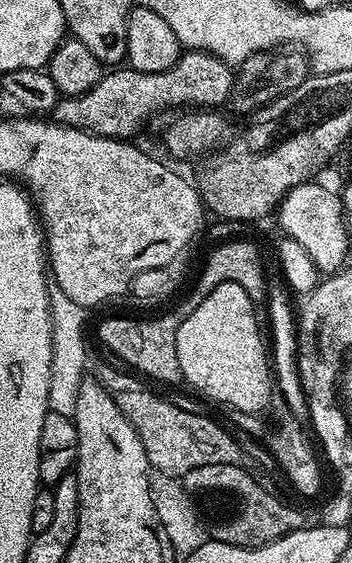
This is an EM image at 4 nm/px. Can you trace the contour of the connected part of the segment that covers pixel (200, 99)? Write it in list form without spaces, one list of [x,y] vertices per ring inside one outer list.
[[[185,50],[175,66],[162,72],[140,72],[128,66],[117,66],[106,71],[101,80],[91,86],[91,90],[78,96],[61,96],[52,110],[51,119],[55,124],[78,128],[96,136],[129,140],[160,112],[168,113],[182,106],[193,110],[213,110],[221,106],[217,104],[225,104],[233,92],[234,81],[234,69],[218,56]]]

